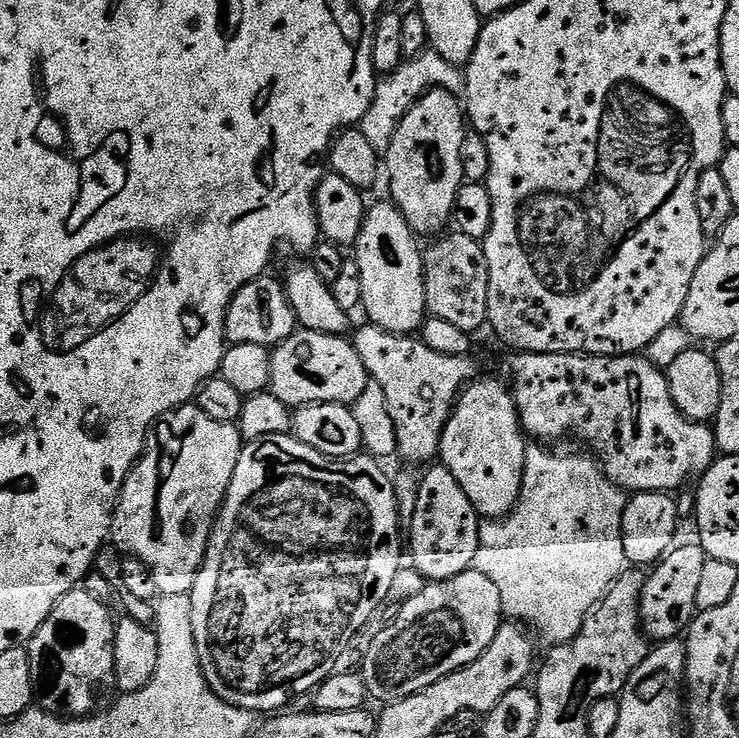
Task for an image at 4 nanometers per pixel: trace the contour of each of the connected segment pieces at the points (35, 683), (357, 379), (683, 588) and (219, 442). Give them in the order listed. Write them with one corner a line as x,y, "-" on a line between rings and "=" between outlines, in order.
77,586
66,594
62,594
62,598
58,598
46,622
38,626
34,638
28,641
26,647
30,658
32,690
39,707
45,712
67,714
69,717
79,718
94,716
113,703
118,692
116,663
114,662
117,621
112,620
108,609
110,608
107,603
97,600
93,593
87,593
82,586
=
297,330
290,338
271,349
270,391
283,404
346,404
351,406
370,383
366,366
358,358
351,339
318,334
314,330
=
699,543
684,544
681,548
679,545
647,573
640,595
640,626
649,641
674,640
687,633
688,625
697,613
696,599
705,559
=
189,402
183,408
176,408
172,412
167,412
152,425
152,431
144,445
144,452
140,455
140,460
132,468
132,472
126,478
126,482
120,491
120,501
116,504
116,512
112,516
112,531
110,533
111,543
116,543
116,548
125,557
140,560
154,574
154,586
160,596
166,594
189,594
194,582
198,578
200,568
204,564
204,555
208,549
208,543
212,537
212,528
216,524
216,517
220,515
220,508
224,504
224,499
230,486
230,478
234,478
234,470
238,467
238,458
242,454
245,446
245,439
240,435
239,427
226,422
214,422
214,418
209,418
207,414
202,414
202,410
196,407
195,403

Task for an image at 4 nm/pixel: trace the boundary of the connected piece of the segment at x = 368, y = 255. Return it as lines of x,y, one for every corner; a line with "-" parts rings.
391,202
367,209
354,245
354,258
362,274
362,312
371,323
387,332
416,334
426,319
424,253
421,241
406,218

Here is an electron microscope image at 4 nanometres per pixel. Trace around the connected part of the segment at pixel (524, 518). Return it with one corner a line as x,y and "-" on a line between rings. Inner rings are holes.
529,447
526,454
526,466
524,467
524,485
520,491
518,502
507,516
481,523
478,554
474,554
472,568
478,574
486,574
486,578
490,578
490,582
494,582
494,586
498,586
498,594
502,597
505,617
527,626
537,637
540,635
548,643
548,646
555,646
557,644
569,644
577,636
582,630
584,619
592,613
600,599
610,591
616,579
626,571
628,559
622,550
622,518
624,517
626,496
618,485
610,483
608,475
600,466
600,461
591,455
588,457
583,456
580,452
551,452
548,448
551,447

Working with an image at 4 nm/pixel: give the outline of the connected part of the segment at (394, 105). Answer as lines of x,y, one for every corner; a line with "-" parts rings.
425,50
420,55
397,64
377,83
374,102
370,110
366,110
366,114
358,125
360,132
366,134
366,138
370,138
370,146
374,146
376,152
387,153
390,142
394,138
394,130
398,130
402,118
406,118
408,111
416,105
429,88
441,88
457,94
463,93
464,72
461,65
446,62
442,54

